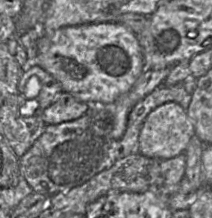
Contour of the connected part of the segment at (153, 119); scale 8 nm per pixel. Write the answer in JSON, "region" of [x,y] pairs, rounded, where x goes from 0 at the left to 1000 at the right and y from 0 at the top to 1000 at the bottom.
{"region":[[[783,468],[684,546],[656,624],[656,697],[703,725],[802,729],[877,693],[915,615],[882,509],[830,468]]]}

